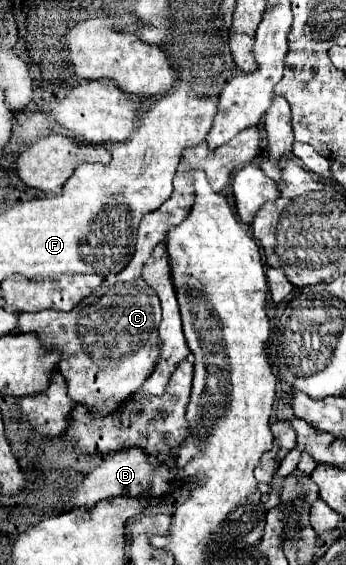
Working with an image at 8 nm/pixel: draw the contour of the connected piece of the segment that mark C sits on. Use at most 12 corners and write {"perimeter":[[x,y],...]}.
{"perimeter":[[176,188],[143,217],[123,271],[67,313],[19,313],[61,353],[69,397],[105,417],[159,357],[141,267],[193,206]]}

